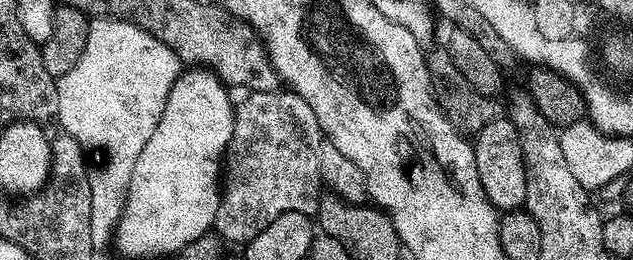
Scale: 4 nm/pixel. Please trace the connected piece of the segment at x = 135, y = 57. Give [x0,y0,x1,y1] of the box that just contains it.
[57,18,181,227]

